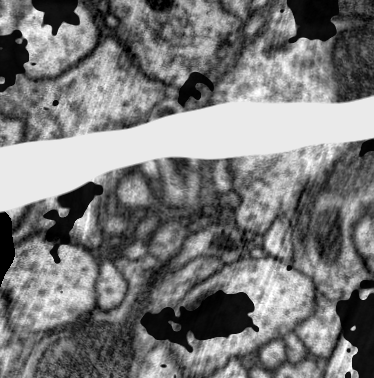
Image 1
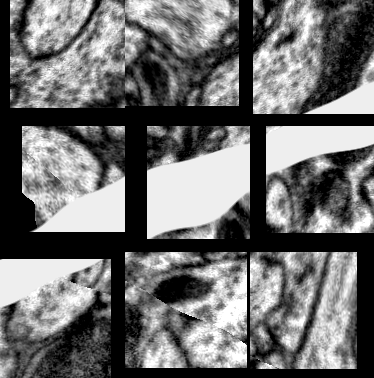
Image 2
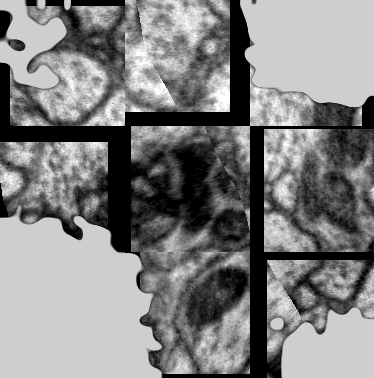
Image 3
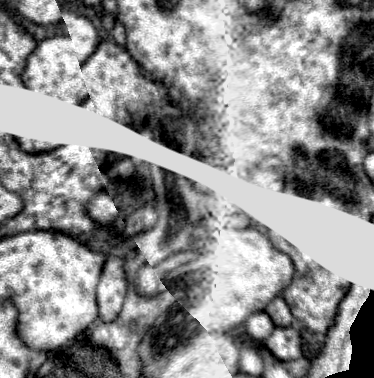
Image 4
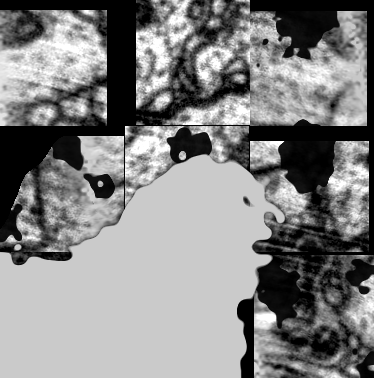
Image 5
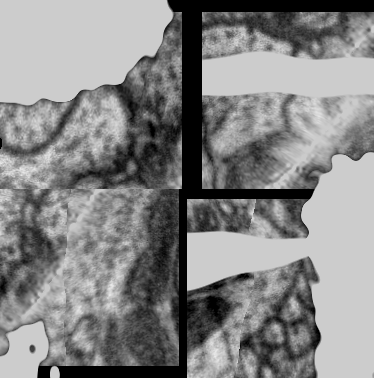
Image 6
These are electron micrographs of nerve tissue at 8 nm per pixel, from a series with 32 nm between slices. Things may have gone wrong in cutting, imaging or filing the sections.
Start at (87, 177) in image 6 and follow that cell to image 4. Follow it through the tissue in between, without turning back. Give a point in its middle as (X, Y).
(103, 208)

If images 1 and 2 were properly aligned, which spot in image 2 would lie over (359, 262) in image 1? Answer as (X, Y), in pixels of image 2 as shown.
(366, 206)

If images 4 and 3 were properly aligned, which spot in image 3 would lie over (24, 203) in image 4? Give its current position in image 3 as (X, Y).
(24, 183)

